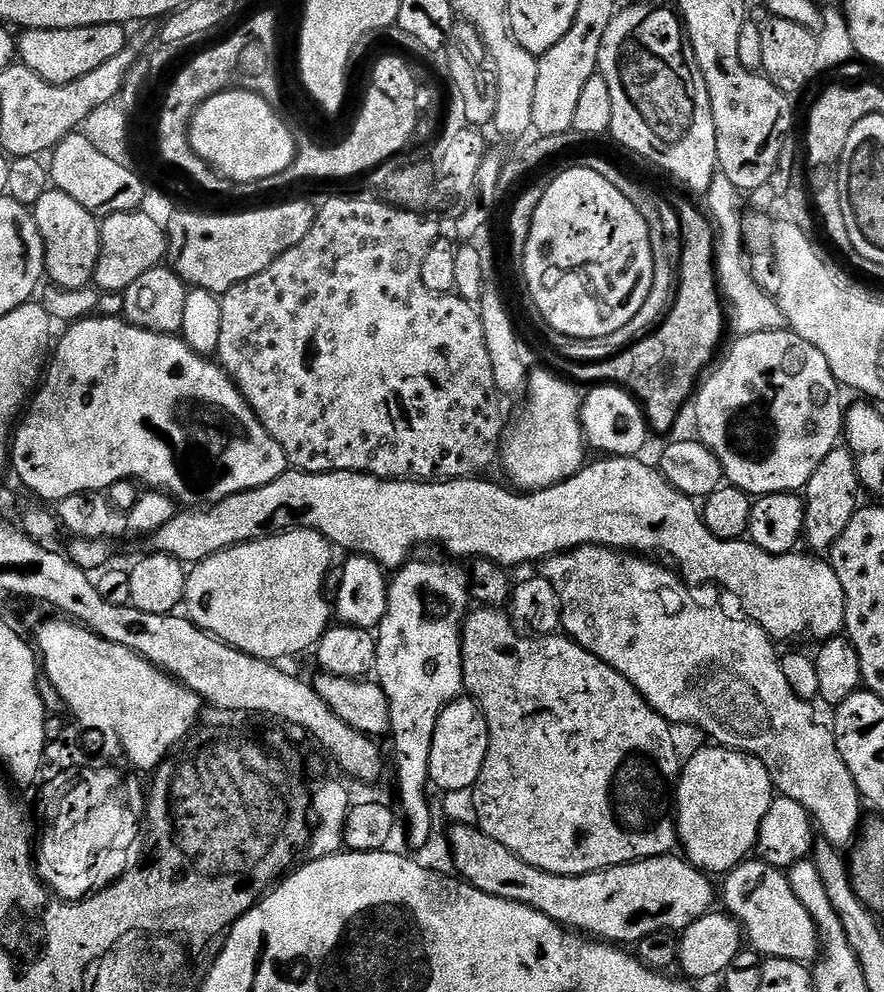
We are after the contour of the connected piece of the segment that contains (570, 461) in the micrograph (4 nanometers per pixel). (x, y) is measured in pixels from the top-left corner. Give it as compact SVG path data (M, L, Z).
M536 371L529 375L526 385L528 405L524 408L524 417L513 428L512 425L505 427L500 438L499 467L504 467L505 474L512 479L511 487L524 494L561 484L586 463L586 439L581 424L582 396L571 388L573 385L567 379L557 376Z

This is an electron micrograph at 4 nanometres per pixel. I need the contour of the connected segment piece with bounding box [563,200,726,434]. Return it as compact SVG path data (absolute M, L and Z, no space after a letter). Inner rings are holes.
M680 200L675 201L674 207L680 219L684 241L678 291L662 323L651 334L617 352L609 360L602 360L598 364L568 362L563 365L565 367L563 375L573 381L594 380L590 382L617 385L627 390L642 405L646 413L647 427L653 433L656 431L664 434L671 433L678 414L684 409L684 405L693 399L698 381L713 363L712 355L715 354L716 347L724 336L724 328L726 332L726 316L722 311L722 297L716 279L714 225L702 211L701 205L699 208L688 200Z

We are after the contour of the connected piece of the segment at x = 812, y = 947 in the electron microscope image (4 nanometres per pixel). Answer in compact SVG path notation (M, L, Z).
M749 858L743 864L737 864L723 880L723 911L740 923L747 943L752 943L761 952L761 957L796 960L807 965L821 955L820 932L814 918L810 918L806 906L798 902L798 894L794 894L787 875L781 869L759 858Z

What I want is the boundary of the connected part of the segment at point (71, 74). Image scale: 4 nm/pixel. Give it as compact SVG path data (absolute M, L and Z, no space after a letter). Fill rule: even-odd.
M95 24L66 30L34 28L19 37L18 60L46 82L69 84L90 74L90 70L98 70L98 66L110 62L110 58L115 58L117 54L122 54L122 50L130 44L124 31L123 24Z

